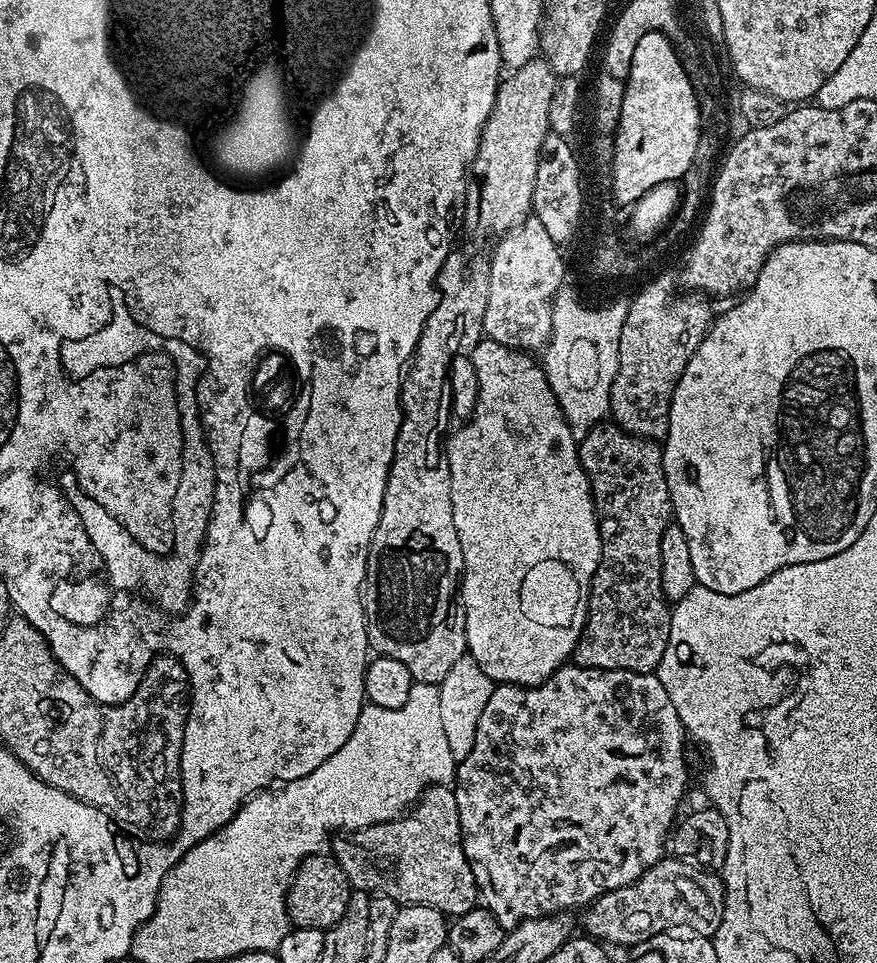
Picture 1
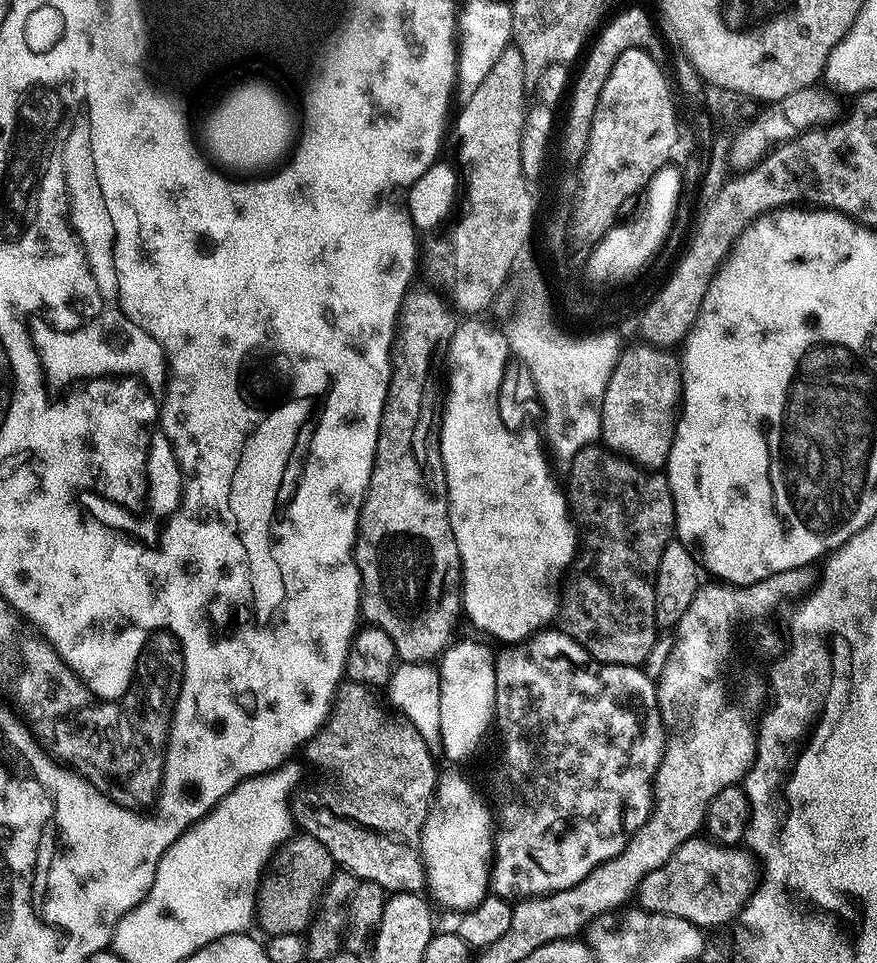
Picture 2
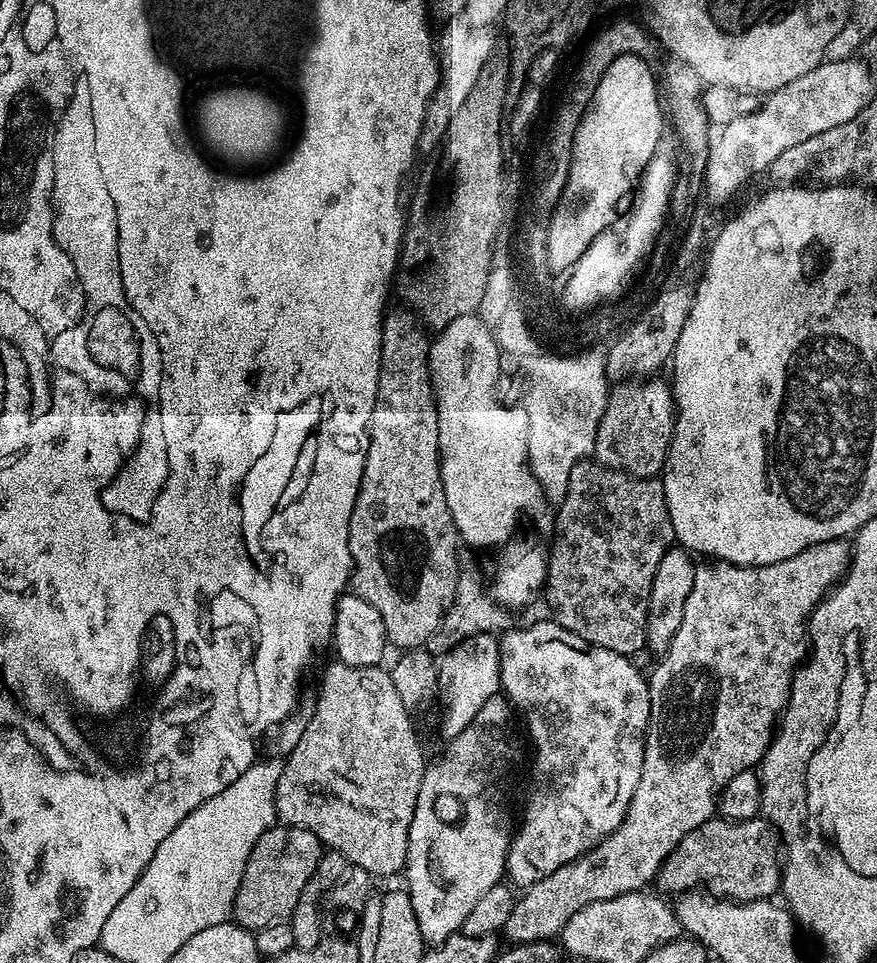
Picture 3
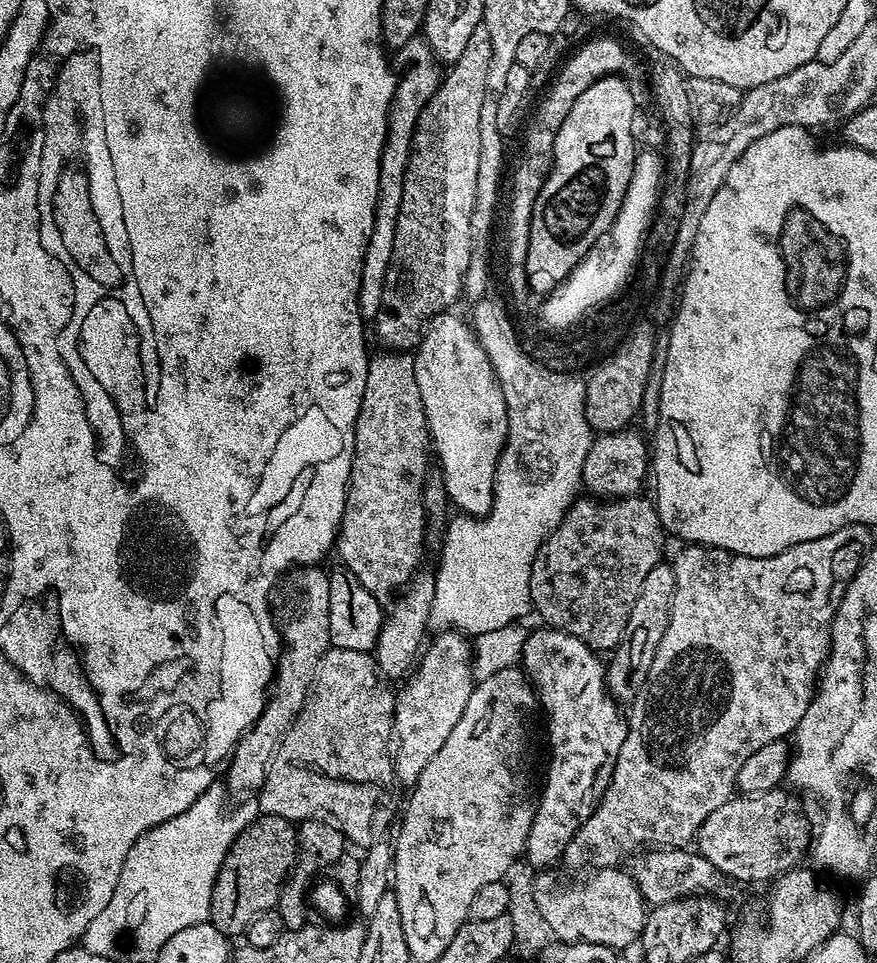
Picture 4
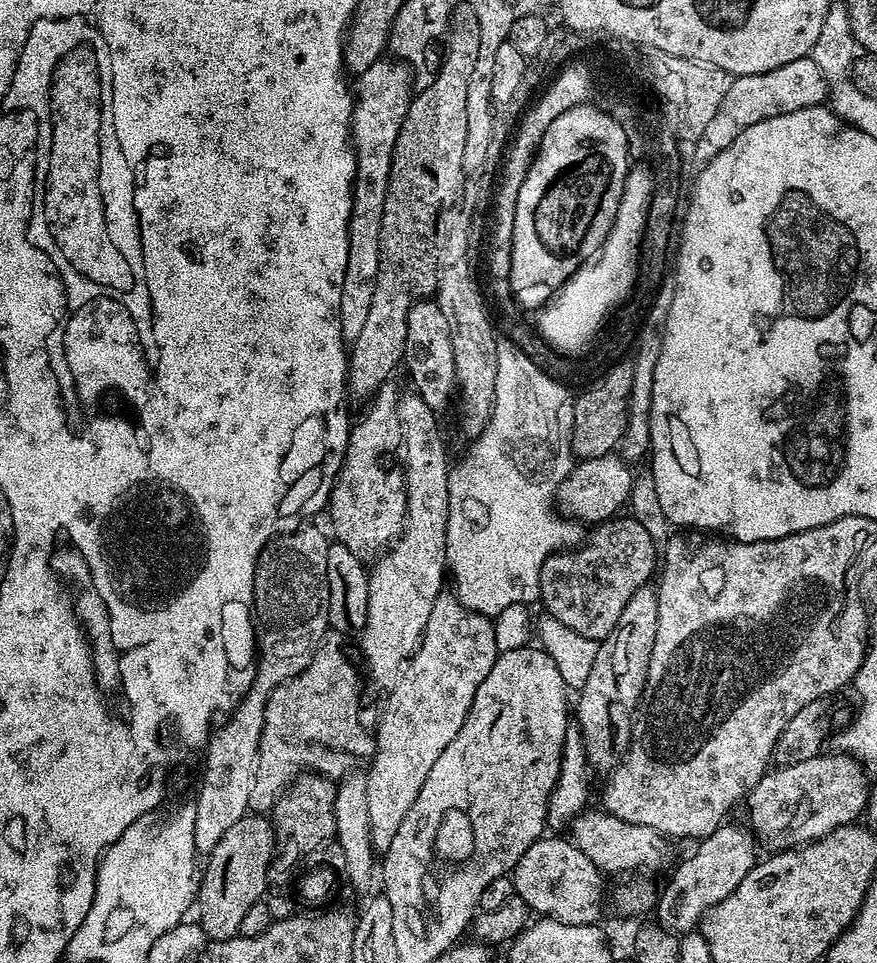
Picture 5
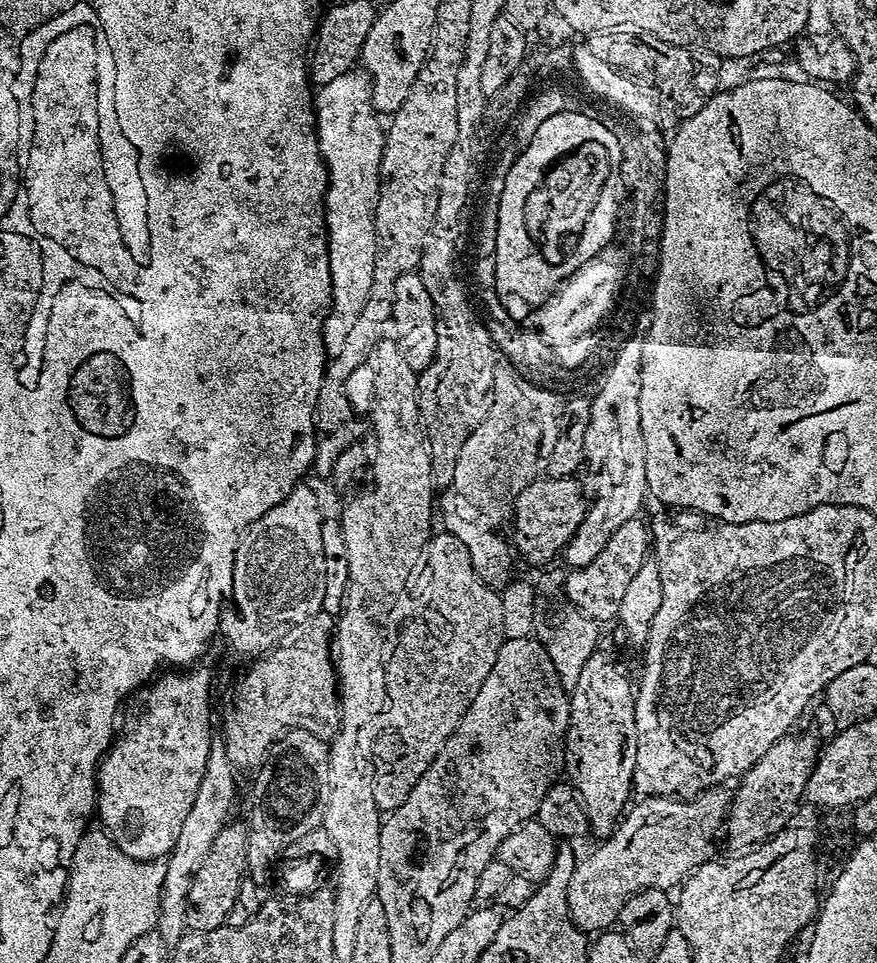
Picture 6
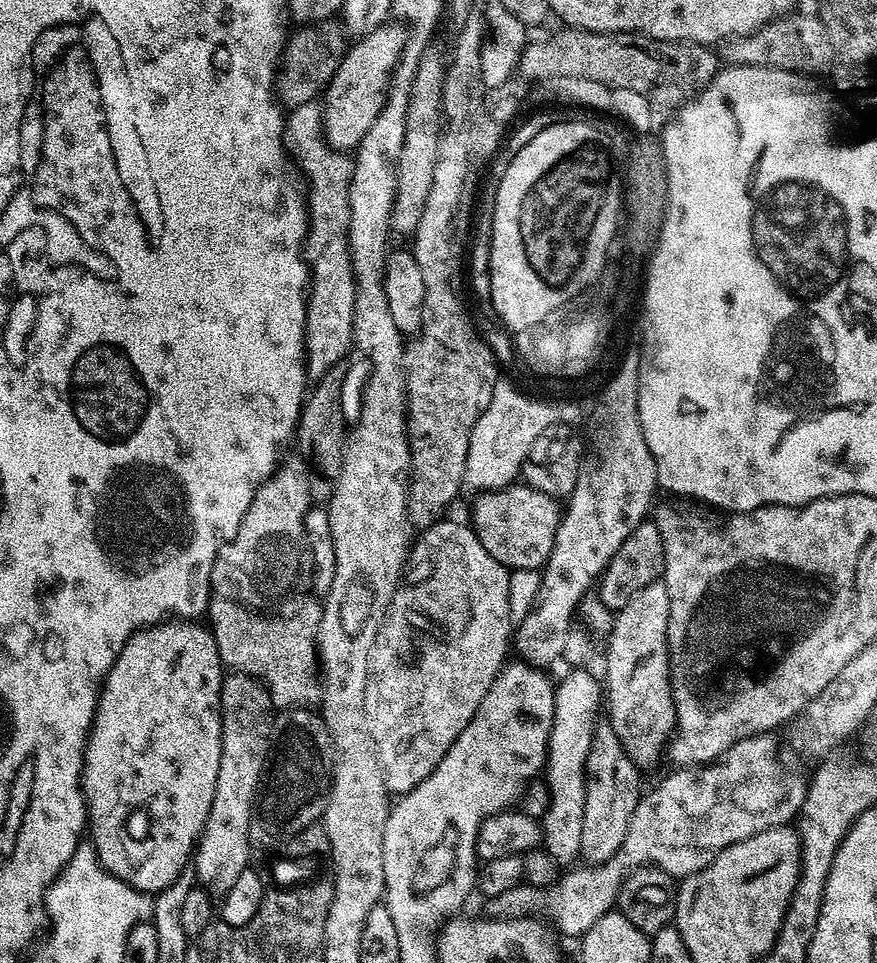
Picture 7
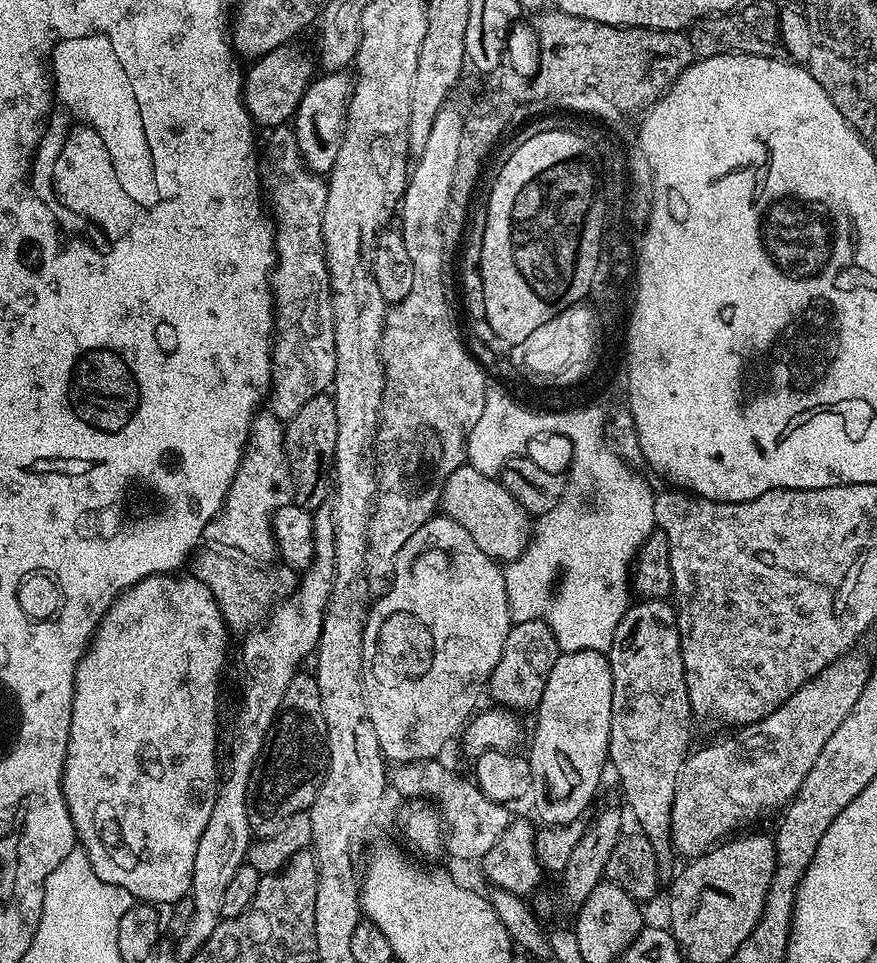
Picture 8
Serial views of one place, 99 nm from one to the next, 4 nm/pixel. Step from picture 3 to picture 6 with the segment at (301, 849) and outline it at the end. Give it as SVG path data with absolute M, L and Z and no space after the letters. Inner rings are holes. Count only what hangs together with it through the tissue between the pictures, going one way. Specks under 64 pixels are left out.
M235 822L225 828L214 838L210 854L190 886L188 899L188 928L194 932L209 932L227 925L230 910L238 902L238 892L246 878L248 870L248 828Z

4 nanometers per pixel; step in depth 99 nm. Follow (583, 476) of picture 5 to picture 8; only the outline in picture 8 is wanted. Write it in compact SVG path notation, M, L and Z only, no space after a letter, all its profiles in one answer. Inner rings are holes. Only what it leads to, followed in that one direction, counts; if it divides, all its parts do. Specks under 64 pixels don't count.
M470 462L458 466L458 470L454 470L454 474L446 482L440 499L440 508L443 515L448 516L454 522L458 522L458 526L462 526L468 531L470 538L474 538L474 542L478 542L478 550L482 550L482 554L486 554L490 559L497 562L509 562L518 559L527 550L529 541L533 539L533 517L516 501L514 494L510 494L510 490L504 488L497 477L487 476L474 470L474 466Z

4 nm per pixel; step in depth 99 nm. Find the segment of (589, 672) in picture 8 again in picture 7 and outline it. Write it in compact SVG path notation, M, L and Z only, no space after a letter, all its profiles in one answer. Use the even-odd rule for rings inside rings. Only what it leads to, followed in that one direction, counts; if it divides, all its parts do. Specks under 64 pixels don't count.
M568 670L560 684L558 680L555 685L554 726L550 730L548 763L542 773L548 786L548 808L542 817L542 848L561 866L575 865L581 859L582 810L586 810L584 767L596 733L596 715L602 712L602 684L597 677L596 680L588 670Z

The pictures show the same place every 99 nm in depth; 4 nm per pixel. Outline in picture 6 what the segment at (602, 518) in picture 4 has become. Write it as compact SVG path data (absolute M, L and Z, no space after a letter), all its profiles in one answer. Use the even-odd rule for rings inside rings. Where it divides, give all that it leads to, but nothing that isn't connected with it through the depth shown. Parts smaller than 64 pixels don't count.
M637 518L626 522L626 526L620 526L602 554L594 558L594 562L567 573L562 592L565 597L568 595L569 605L597 622L615 621L619 617L622 598L625 597L634 574L642 570L644 561L650 556L650 528L642 521L643 519Z

